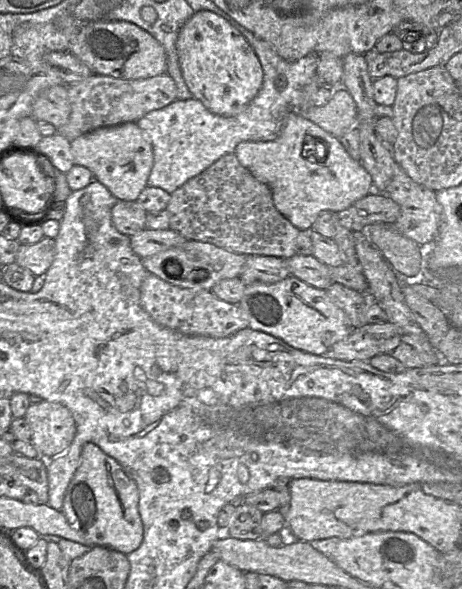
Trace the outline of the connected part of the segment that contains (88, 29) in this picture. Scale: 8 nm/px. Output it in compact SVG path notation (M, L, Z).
M128 21L84 23L72 39L68 51L88 66L92 74L119 79L144 79L166 72L163 46L147 31Z

